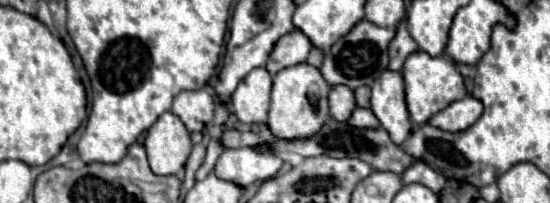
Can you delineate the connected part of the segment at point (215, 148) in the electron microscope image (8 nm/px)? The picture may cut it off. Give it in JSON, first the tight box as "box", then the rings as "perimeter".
{"box":[195,138,224,181],"perimeter":[[[212,138],[207,146],[206,155],[204,161],[199,170],[195,174],[196,181],[200,181],[205,178],[214,169],[214,166],[224,151],[224,146],[220,143],[219,138]]]}

